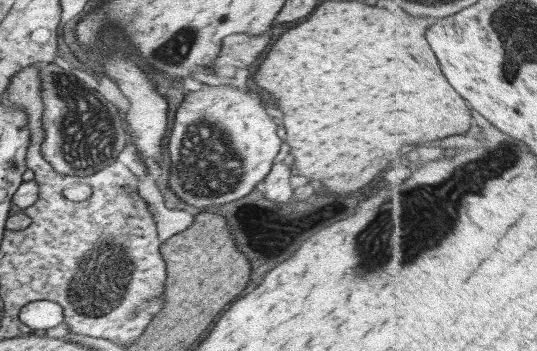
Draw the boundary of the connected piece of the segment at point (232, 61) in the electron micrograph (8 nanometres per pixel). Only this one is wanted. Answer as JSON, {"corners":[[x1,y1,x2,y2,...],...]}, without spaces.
{"corners":[[237,33,233,36,225,36,221,41,219,56,211,65,213,76,233,77,239,68,252,69,261,59,261,52,267,50,269,42,271,42,269,34,243,36]]}

